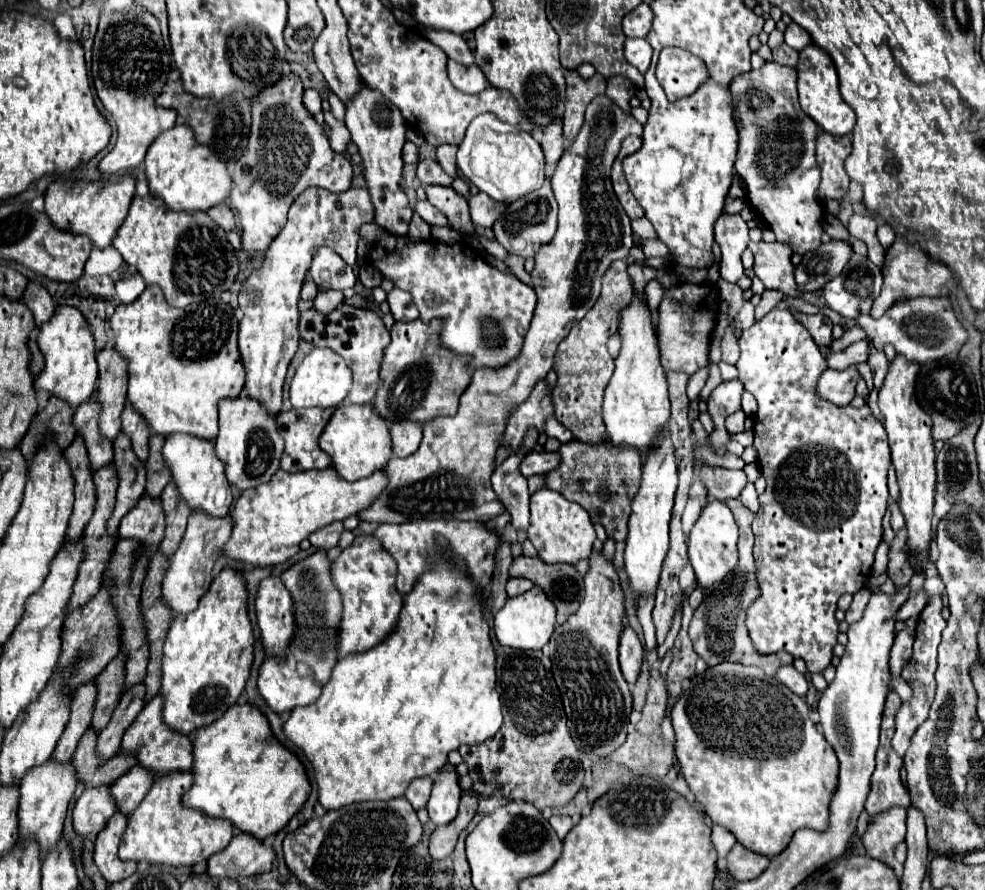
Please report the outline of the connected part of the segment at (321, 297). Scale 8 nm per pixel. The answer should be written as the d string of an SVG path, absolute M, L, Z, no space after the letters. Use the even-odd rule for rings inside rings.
M338 290L318 292L313 301L313 308L318 312L327 315L342 303L343 297L343 292Z

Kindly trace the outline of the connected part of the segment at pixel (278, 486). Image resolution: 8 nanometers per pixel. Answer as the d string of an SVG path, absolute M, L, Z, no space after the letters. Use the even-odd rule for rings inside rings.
M332 468L308 470L308 472L284 472L278 470L270 482L260 484L252 490L244 490L230 510L232 536L220 548L220 556L246 566L274 566L290 560L298 550L300 542L312 532L364 510L380 490L384 490L384 472L372 474L356 482L344 482L336 478Z

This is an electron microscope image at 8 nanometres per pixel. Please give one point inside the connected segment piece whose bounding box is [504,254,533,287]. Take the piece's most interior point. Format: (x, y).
(515, 263)

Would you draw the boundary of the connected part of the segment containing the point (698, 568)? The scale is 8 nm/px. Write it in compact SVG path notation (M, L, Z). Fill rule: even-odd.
M720 500L708 502L706 508L702 510L698 522L694 524L694 528L690 532L690 542L688 542L688 558L696 572L696 580L698 580L700 588L706 590L706 588L714 586L716 582L724 580L724 576L736 568L736 564L738 564L736 540L738 540L738 526L736 526L728 506L722 504Z

